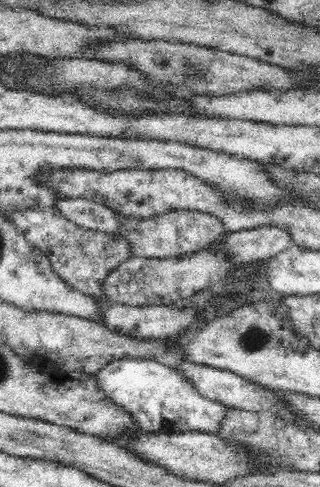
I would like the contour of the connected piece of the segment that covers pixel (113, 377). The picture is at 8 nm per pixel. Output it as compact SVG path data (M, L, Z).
M113 358L99 368L95 379L105 396L125 410L141 431L201 430L217 435L227 407L202 397L175 367L154 358Z

